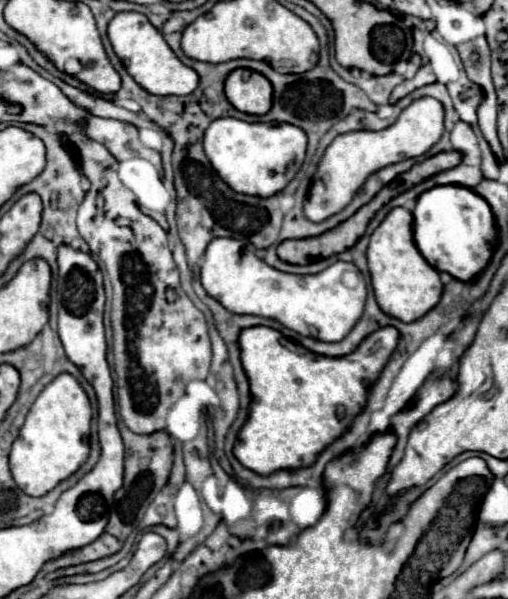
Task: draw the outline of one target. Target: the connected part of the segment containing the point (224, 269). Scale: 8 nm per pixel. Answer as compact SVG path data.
M214 238L214 242L208 244L204 260L202 260L202 286L212 298L216 298L222 306L226 306L226 310L234 314L254 314L254 316L274 318L282 326L302 336L310 336L322 342L344 340L350 334L350 330L356 326L356 322L360 320L364 312L364 302L366 302L364 278L360 270L350 262L334 262L330 268L318 274L310 274L310 276L286 274L268 266L264 260L260 260L250 242L236 240L236 238Z

